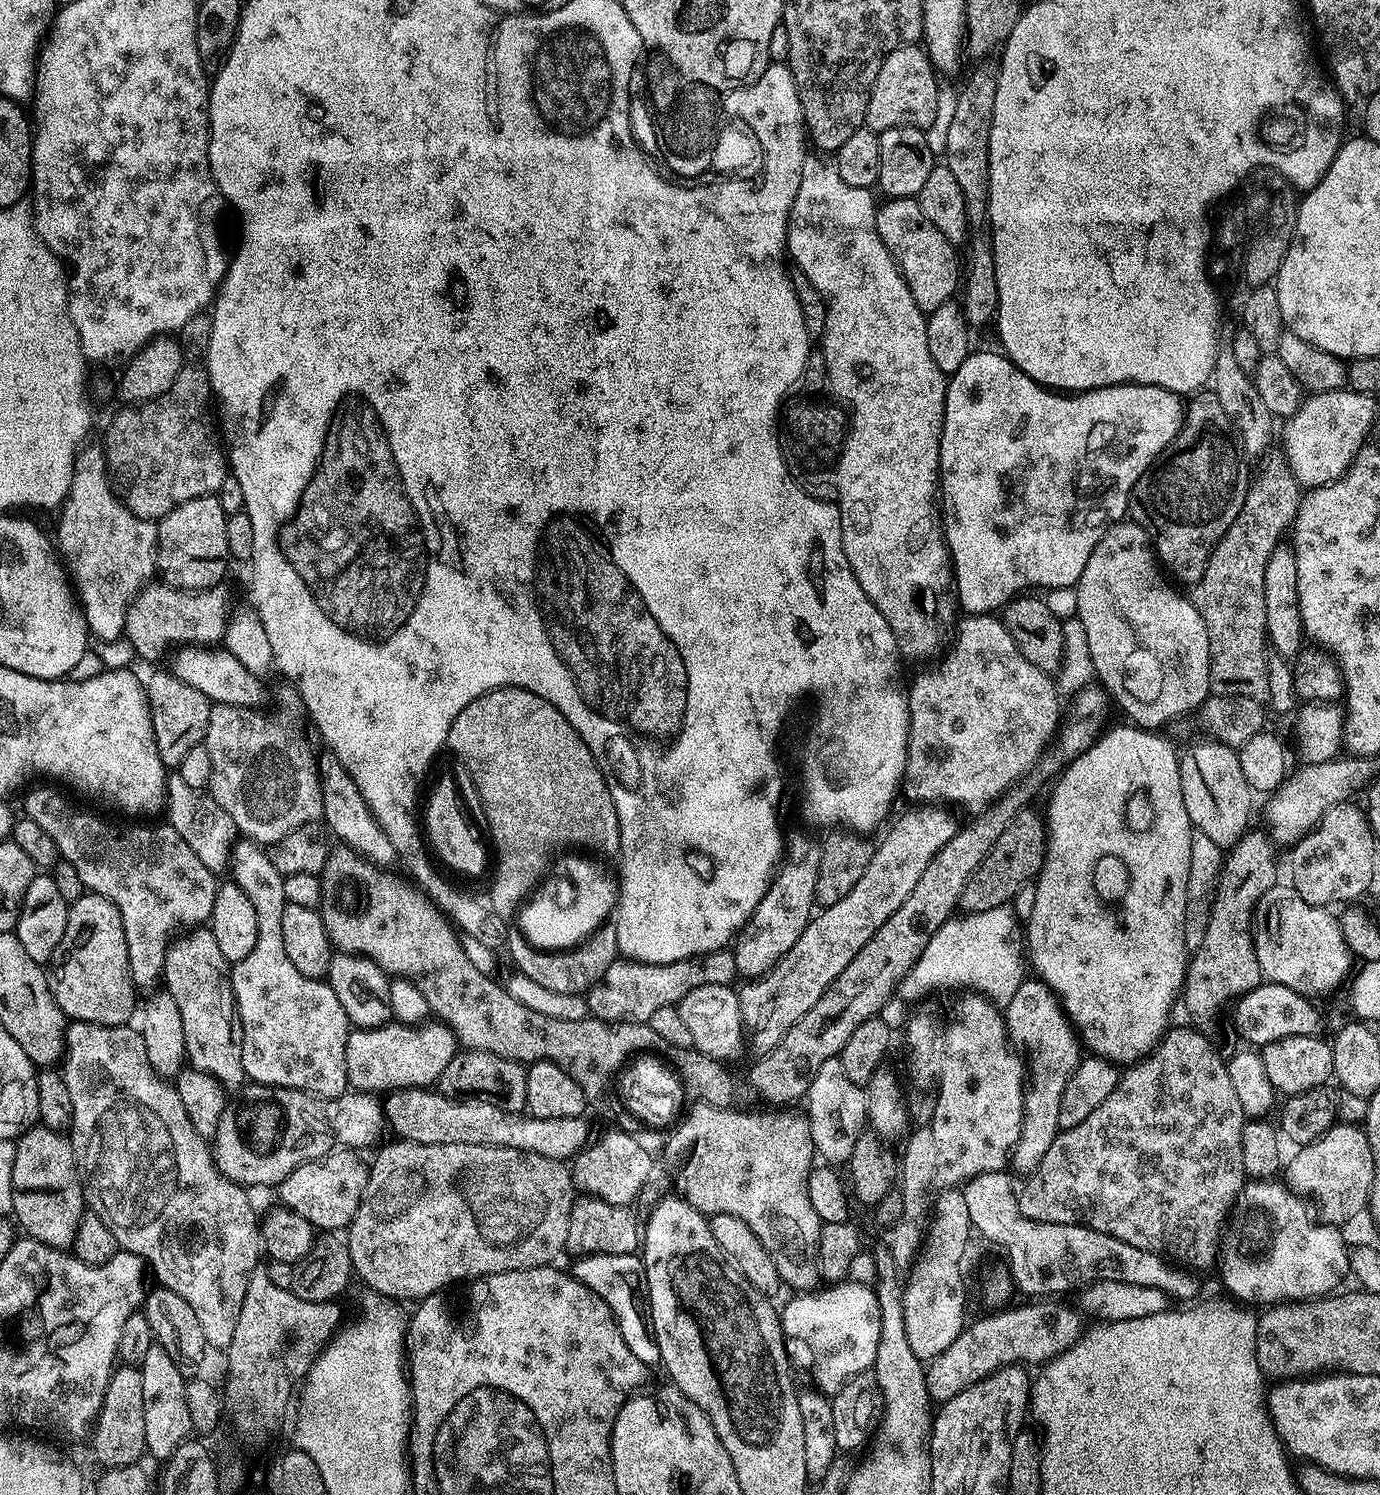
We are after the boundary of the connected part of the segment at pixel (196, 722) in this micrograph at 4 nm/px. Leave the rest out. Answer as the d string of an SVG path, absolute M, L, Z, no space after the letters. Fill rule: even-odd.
M175 671L156 672L146 680L148 705L150 706L150 722L154 726L154 742L158 742L158 754L162 758L165 769L179 769L182 758L194 746L204 743L204 735L210 726L210 710L212 701L202 694L202 690L194 690L190 682L182 682Z

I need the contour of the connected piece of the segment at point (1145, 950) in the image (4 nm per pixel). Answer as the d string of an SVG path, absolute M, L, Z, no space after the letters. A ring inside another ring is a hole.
M1127 726L1128 728L1112 728L1108 733L1097 735L1096 739L1092 741L1089 748L1084 753L1073 760L1071 764L1067 765L1059 773L1058 779L1060 781L1056 784L1056 789L1052 792L1052 797L1048 800L1048 812L1046 811L1046 823L1048 826L1048 855L1044 859L1044 869L1040 871L1038 879L1035 881L1034 889L1036 893L1032 896L1032 913L1028 916L1028 928L1026 924L1026 956L1032 964L1036 967L1035 975L1043 980L1057 996L1060 997L1060 1003L1064 1005L1065 1011L1069 1014L1069 1019L1075 1024L1075 1027L1082 1033L1083 1041L1088 1044L1093 1053L1098 1056L1103 1056L1104 1059L1112 1061L1117 1066L1131 1066L1137 1060L1148 1055L1157 1044L1160 1043L1164 1033L1170 1027L1170 1021L1173 1019L1170 1008L1174 1006L1178 999L1178 993L1183 989L1185 977L1188 974L1188 963L1190 961L1190 953L1186 946L1186 938L1183 937L1183 919L1186 913L1187 904L1187 882L1189 881L1190 873L1190 856L1191 844L1194 835L1194 829L1190 822L1190 814L1186 814L1186 802L1182 802L1182 778L1180 777L1180 757L1181 753L1176 752L1176 748L1167 740L1166 737L1160 736L1159 731L1149 730L1147 728L1138 728L1135 726Z

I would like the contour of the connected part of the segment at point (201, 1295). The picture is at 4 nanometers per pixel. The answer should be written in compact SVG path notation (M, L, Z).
M81 1020L69 1023L64 1030L64 1052L62 1055L62 1075L67 1093L70 1094L72 1119L70 1139L76 1155L76 1170L80 1173L80 1183L84 1185L84 1199L87 1207L110 1226L110 1234L114 1234L117 1245L123 1251L132 1252L140 1257L145 1265L157 1276L159 1283L165 1288L174 1290L178 1298L186 1298L186 1302L194 1310L198 1322L202 1325L202 1334L206 1334L209 1349L227 1350L234 1338L234 1326L238 1326L238 1314L242 1310L242 1298L246 1298L246 1282L250 1282L250 1274L261 1263L262 1241L261 1225L258 1223L258 1212L252 1209L248 1201L249 1189L243 1184L235 1184L218 1170L216 1158L209 1141L203 1140L194 1126L190 1126L190 1117L186 1114L186 1106L182 1106L182 1098L175 1087L157 1076L150 1066L150 1058L146 1058L146 1042L139 1031L132 1026L119 1024L87 1024Z

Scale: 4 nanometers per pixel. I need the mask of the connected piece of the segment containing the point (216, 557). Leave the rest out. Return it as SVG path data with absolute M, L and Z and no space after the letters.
M219 495L182 502L156 524L156 566L158 576L170 588L201 592L221 583L228 572L230 557L226 546L226 522Z

